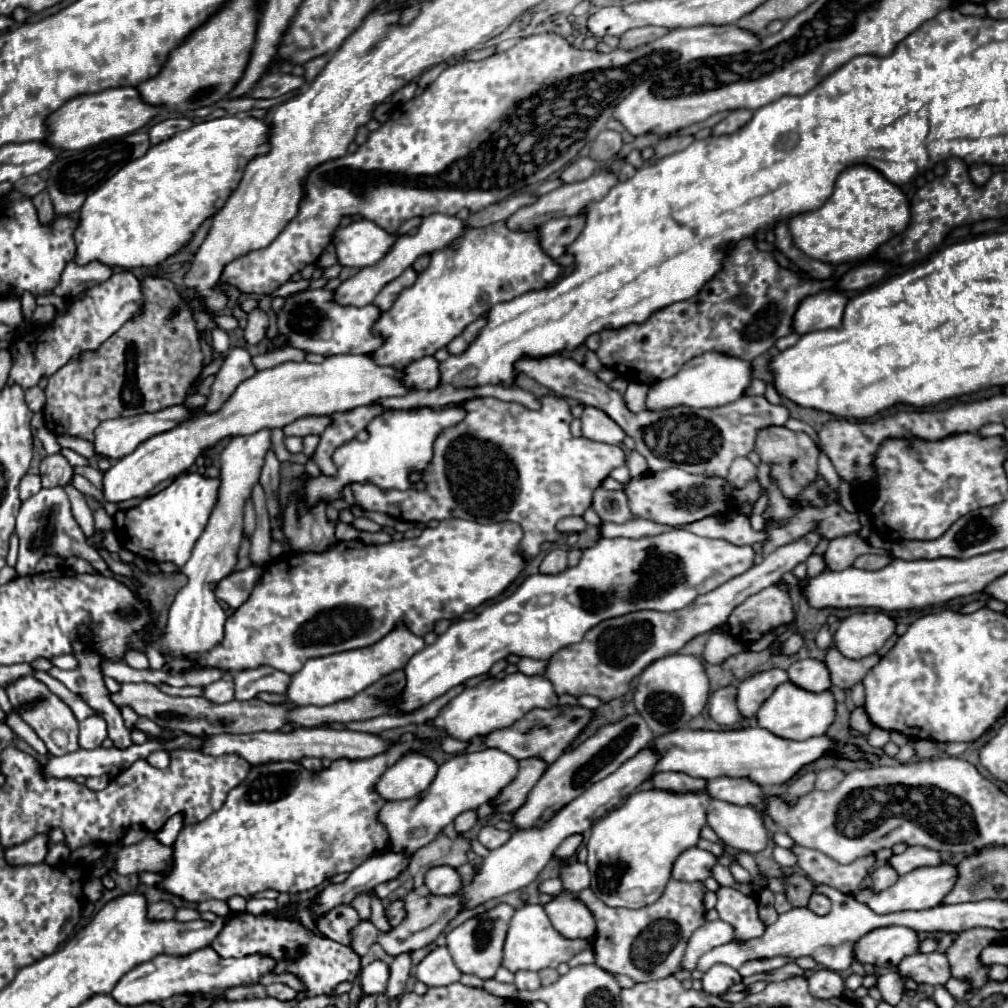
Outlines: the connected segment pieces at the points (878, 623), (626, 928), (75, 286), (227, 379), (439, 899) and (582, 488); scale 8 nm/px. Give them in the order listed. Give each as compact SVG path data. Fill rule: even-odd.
M858 612L842 620L834 642L846 658L858 660L878 652L894 632L896 622L886 612Z
M670 880L664 894L650 906L630 910L630 908L610 908L594 896L590 888L582 890L578 896L588 906L596 920L594 952L596 964L612 974L626 974L634 982L648 982L672 976L684 956L688 938L696 928L706 922L704 908L704 882L680 882Z
M68 262L66 268L62 270L60 282L52 290L52 294L64 296L64 298L76 298L86 288L92 288L94 284L100 284L100 282L108 280L110 276L112 276L112 268L106 268L104 264L94 262L94 264L78 266L74 262Z
M234 348L228 352L222 368L216 372L216 380L212 384L212 392L208 396L204 412L218 412L222 404L234 394L242 380L248 380L256 374L250 354L244 348Z
M410 892L410 894L404 898L404 902L406 902L406 912L408 912L408 916L406 916L406 920L404 920L400 926L392 928L390 932L376 932L376 928L372 928L372 924L360 922L358 928L354 928L354 932L350 932L350 948L352 948L356 954L364 956L364 954L368 952L368 948L370 948L374 942L378 942L378 944L386 950L386 954L390 954L390 956L398 956L398 954L402 954L402 952L414 952L414 950L424 948L424 946L428 946L430 942L434 942L434 940L438 938L438 934L446 928L446 924L462 910L460 892L454 894L454 896L418 896L416 892Z
M542 396L540 410L530 410L518 402L502 402L498 398L472 398L460 404L466 416L456 426L450 426L434 440L434 456L426 470L412 472L410 482L424 482L424 490L380 490L376 484L350 484L358 506L374 512L384 512L396 520L424 522L464 518L474 522L518 522L524 530L524 542L520 550L526 560L532 560L544 542L558 542L564 534L556 532L556 522L564 516L582 516L592 504L594 490L604 478L626 462L626 454L620 446L596 444L584 436L574 438L570 434L570 406L560 396Z

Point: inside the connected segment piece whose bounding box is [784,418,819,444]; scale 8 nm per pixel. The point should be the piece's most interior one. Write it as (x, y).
(793, 424)

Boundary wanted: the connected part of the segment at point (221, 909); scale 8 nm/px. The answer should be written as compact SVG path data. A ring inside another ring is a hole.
M206 900L198 904L200 912L214 912L218 916L226 916L228 914L228 904L224 900Z

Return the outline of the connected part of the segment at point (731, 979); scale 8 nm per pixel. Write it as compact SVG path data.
M714 964L714 968L710 968L710 970L704 974L702 984L704 984L704 990L706 990L708 994L720 996L722 992L726 992L730 986L738 984L740 980L742 980L742 976L740 976L734 968L726 966L726 964Z

